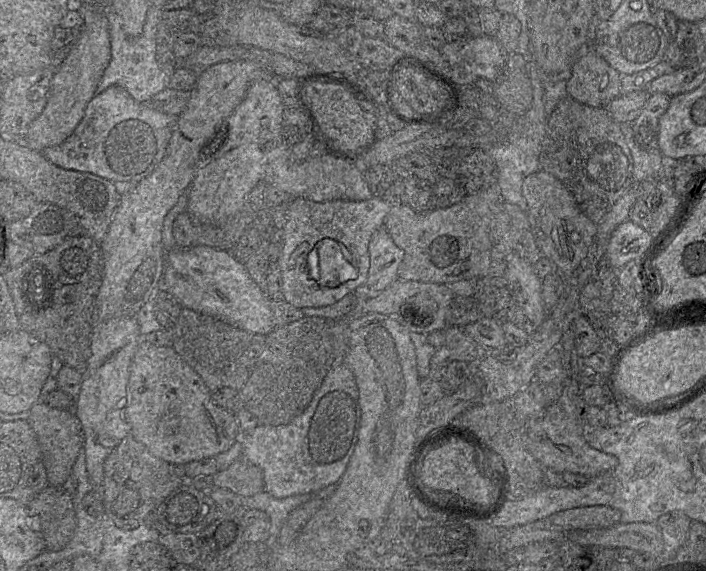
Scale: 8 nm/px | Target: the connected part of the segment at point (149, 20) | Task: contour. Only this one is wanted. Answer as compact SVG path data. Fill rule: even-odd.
M150 5L141 35L130 37L121 28L119 18L107 7L109 35L111 43L111 59L96 89L96 95L111 86L124 88L133 99L142 103L149 101L153 96L168 87L168 76L159 66L156 59L156 34L161 22L161 9Z

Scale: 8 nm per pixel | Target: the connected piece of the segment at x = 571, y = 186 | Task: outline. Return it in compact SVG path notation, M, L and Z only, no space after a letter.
M569 96L562 99L548 117L539 161L542 170L555 176L566 186L581 211L595 224L602 220L616 201L634 184L634 162L620 124L611 118L605 108L594 108Z

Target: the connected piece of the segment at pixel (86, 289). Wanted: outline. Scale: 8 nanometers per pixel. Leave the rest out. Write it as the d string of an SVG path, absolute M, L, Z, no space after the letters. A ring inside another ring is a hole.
M78 224L59 245L44 254L34 255L22 263L14 268L13 284L8 285L19 318L20 329L46 343L52 354L59 357L65 365L77 370L83 370L90 358L91 334L96 323L96 296L103 278L101 244ZM38 267L41 267L43 272L41 273L37 269L32 274L36 286L35 293L32 290L32 283L28 285L28 272ZM42 282L43 286L45 286L46 294L49 294L49 305L44 305L43 309L34 309L34 297L35 294L40 294Z

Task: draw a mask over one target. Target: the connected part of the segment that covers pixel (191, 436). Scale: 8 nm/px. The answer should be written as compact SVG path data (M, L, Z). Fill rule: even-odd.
M142 335L130 365L130 376L126 390L126 419L130 425L130 433L137 441L142 443L153 456L175 466L183 466L188 462L205 458L214 458L217 454L228 450L240 438L240 429L235 414L221 408L212 401L211 392L199 374L182 359L172 346L153 345L150 342L142 340Z

